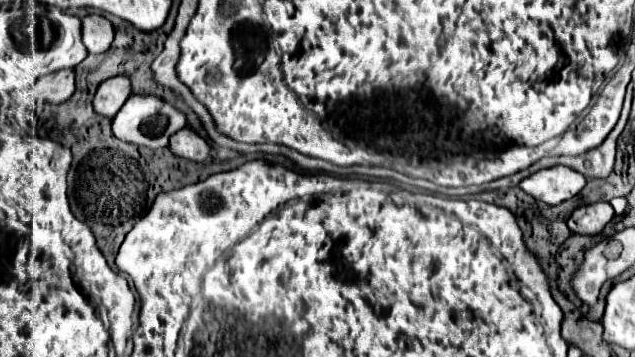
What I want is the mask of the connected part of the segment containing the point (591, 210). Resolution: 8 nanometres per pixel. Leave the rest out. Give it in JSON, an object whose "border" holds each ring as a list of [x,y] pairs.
{"border":[[[596,202],[596,204],[586,204],[586,206],[578,206],[570,218],[568,218],[568,226],[574,234],[600,234],[602,228],[612,220],[614,210],[608,202]]]}

